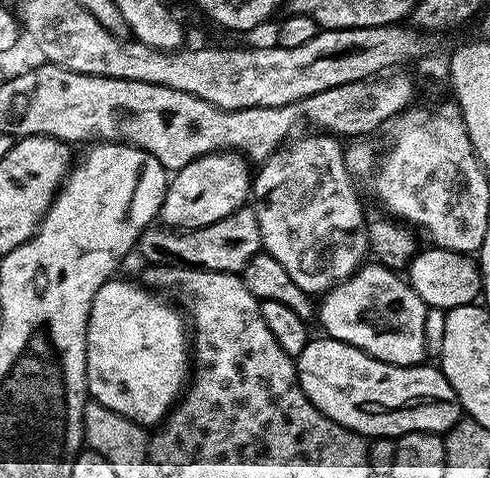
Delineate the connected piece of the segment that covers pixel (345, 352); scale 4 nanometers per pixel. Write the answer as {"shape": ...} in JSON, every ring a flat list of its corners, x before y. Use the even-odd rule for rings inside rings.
{"shape":[[308,339,305,350,301,350,297,358,299,385,316,410,349,431,358,432,364,438,398,438,410,432,446,434,464,415,453,386,438,367,430,368,427,362,409,366,386,364,340,340,322,339]]}

